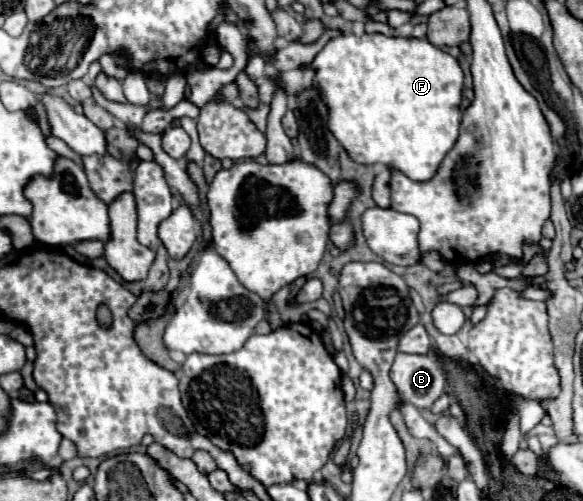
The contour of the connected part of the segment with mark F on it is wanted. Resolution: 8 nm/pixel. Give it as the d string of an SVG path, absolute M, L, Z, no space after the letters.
M342 34L342 36L332 38L324 46L324 50L314 58L310 68L316 72L314 74L316 90L320 92L320 98L324 100L324 104L328 106L328 130L336 136L336 140L344 146L344 150L348 152L348 156L354 162L358 162L358 164L384 164L384 166L390 166L394 170L404 172L412 180L428 180L434 176L438 164L442 162L446 152L454 146L454 142L458 138L458 130L460 130L460 118L462 118L460 102L462 102L464 74L462 74L462 68L460 68L456 58L452 58L448 52L442 52L440 48L436 48L426 38L420 40L420 38L402 38L402 36L384 36L384 34L362 34L362 36Z

